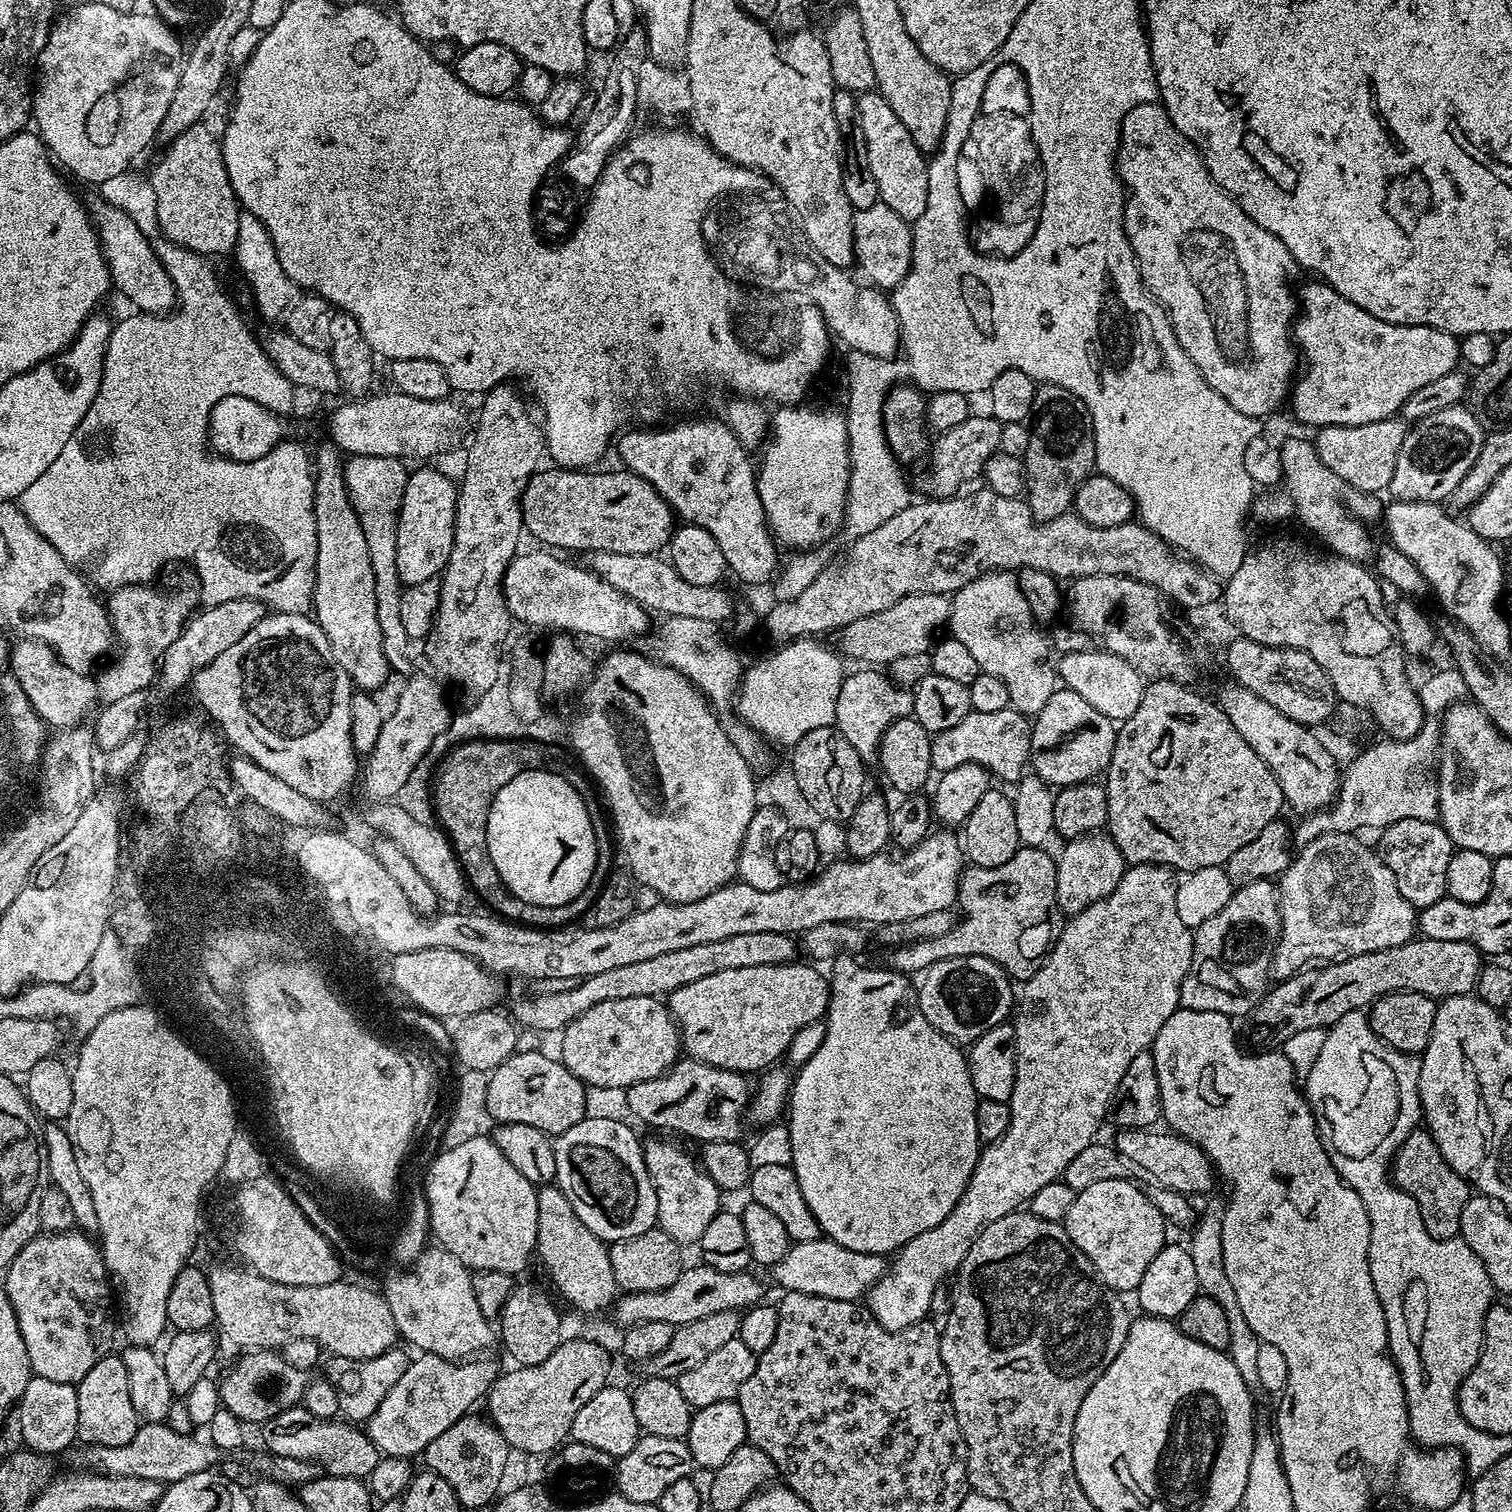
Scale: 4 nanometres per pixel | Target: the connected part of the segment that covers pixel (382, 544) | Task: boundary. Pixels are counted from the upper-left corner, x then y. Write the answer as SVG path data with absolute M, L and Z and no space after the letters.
M348 456L343 461L344 482L348 487L348 500L353 510L360 516L362 534L366 534L366 546L370 550L370 566L374 570L374 598L378 610L378 626L382 634L382 650L388 659L389 669L393 673L413 671L412 656L408 653L410 641L406 629L402 626L402 594L405 585L398 578L398 546L396 545L396 518L400 503L404 497L404 487L408 481L409 469L404 468L405 461L394 456Z

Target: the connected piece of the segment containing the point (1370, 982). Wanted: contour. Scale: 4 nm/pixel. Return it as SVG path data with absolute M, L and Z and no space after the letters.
M1413 938L1405 944L1380 948L1377 952L1367 952L1351 956L1345 960L1333 960L1323 966L1309 966L1289 980L1273 983L1256 1009L1250 1013L1248 1036L1256 1046L1282 1046L1286 1038L1299 1034L1301 1030L1331 1028L1342 1014L1350 1014L1367 1009L1382 996L1392 992L1417 992L1418 994L1443 998L1446 996L1467 996L1475 989L1482 967L1482 953L1470 942L1438 942L1438 938Z

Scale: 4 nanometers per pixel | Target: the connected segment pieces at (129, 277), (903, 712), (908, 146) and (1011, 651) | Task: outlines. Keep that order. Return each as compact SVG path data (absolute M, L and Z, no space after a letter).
M99 194L93 195L93 200L89 199L86 207L92 223L96 226L96 235L100 238L100 249L103 250L104 260L108 264L108 273L112 275L112 288L120 291L136 307L133 309L139 310L141 313L168 314L172 312L177 307L176 287L170 276L166 274L162 262L156 257L153 241L144 236L142 230L138 230L138 226L134 224L134 218L130 218L130 214L108 204Z
M864 670L868 672L849 671L842 682L842 690L838 690L838 706L836 707L836 727L839 732L858 750L865 765L877 763L877 752L884 731L898 719L912 716L912 692L899 688L880 670Z
M879 91L865 92L856 101L862 134L868 151L870 174L874 174L874 182L878 182L880 202L890 206L894 213L906 221L914 222L922 218L922 210L926 210L926 190L928 189L928 160L918 146L914 146L914 138L910 138L910 130L902 126L898 114L890 110L890 102L881 96Z
M993 570L983 572L974 582L962 586L957 592L951 593L952 609L948 615L946 625L951 639L970 646L970 654L978 661L981 672L990 674L1006 686L1008 703L1022 715L1035 718L1046 706L1050 694L1054 694L1058 687L1057 669L1054 660L1048 657L1050 640L1043 632L1034 613L1030 610L1030 602L1026 602L1026 594L1022 594L1017 573L1012 570Z

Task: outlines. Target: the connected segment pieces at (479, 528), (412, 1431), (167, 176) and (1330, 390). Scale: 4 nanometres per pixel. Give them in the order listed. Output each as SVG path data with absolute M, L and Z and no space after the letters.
M505 382L503 384L499 384L496 388L491 388L489 392L483 393L482 399L484 400L480 404L480 417L476 420L476 433L472 436L472 445L468 448L468 461L464 464L464 481L461 479L458 484L458 491L456 494L456 529L454 530L454 542L452 543L452 549L450 550L450 558L448 559L448 564L444 568L442 575L439 577L440 582L440 601L438 602L438 610L436 611L436 620L432 624L432 630L430 633L430 641L432 640L432 660L434 663L437 664L438 667L441 668L442 671L445 672L446 675L449 676L450 679L453 680L456 684L461 684L462 687L465 688L466 691L469 692L472 698L477 698L483 694L484 691L490 689L490 686L494 685L494 682L498 679L498 666L502 663L502 657L500 656L504 652L504 639L508 636L508 631L514 627L514 621L512 619L512 615L510 614L510 610L506 606L506 598L504 597L504 571L507 570L508 564L512 561L513 556L517 555L518 549L521 547L520 544L520 532L522 536L522 529L524 528L524 515L522 514L522 510L520 509L520 499L522 498L522 494L526 490L526 486L530 482L530 478L535 474L535 472L541 471L542 463L540 464L540 459L545 459L546 456L546 449L544 446L544 429L538 423L537 417L536 420L534 417L528 413L528 408L524 405L525 397L521 395L519 391L511 383Z
M429 1352L417 1355L409 1363L406 1374L398 1378L390 1394L382 1398L382 1406L366 1421L366 1431L376 1449L386 1456L419 1457L458 1418L473 1411L472 1404L485 1399L498 1375L496 1364L484 1358L447 1360Z
M201 122L190 126L163 149L164 157L153 166L150 183L163 239L215 258L235 249L242 209L226 174L220 140L206 125Z
M1315 282L1298 292L1298 344L1302 356L1308 359L1308 369L1299 373L1290 392L1290 408L1312 430L1334 426L1366 426L1366 422L1393 419L1401 406L1416 390L1442 378L1442 374L1457 371L1461 363L1460 340L1430 326L1391 324L1374 318L1362 306L1354 306L1329 284Z

